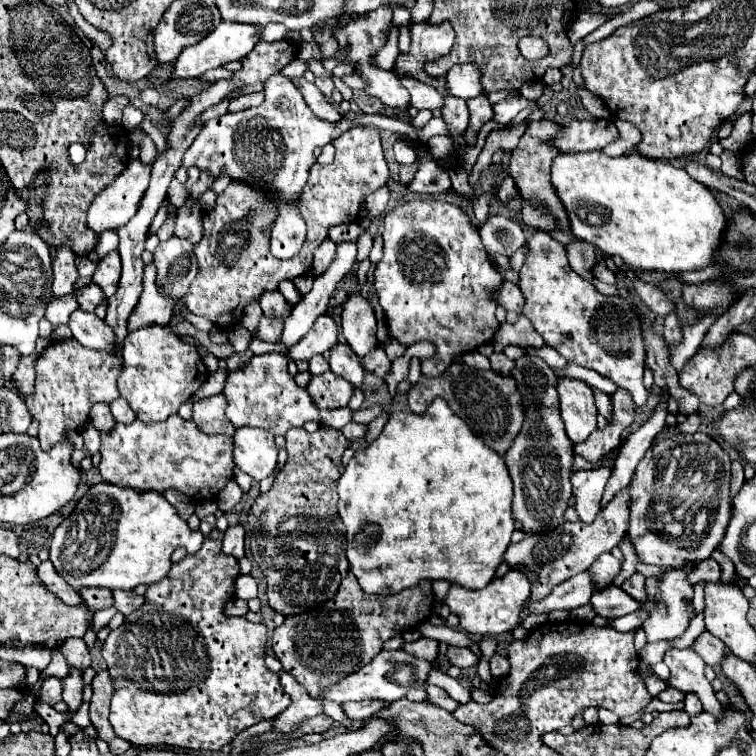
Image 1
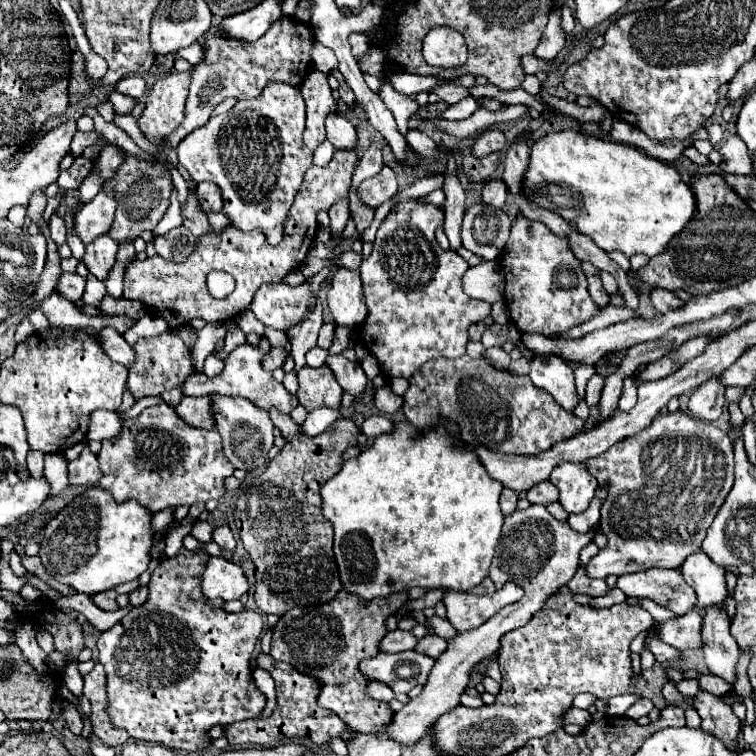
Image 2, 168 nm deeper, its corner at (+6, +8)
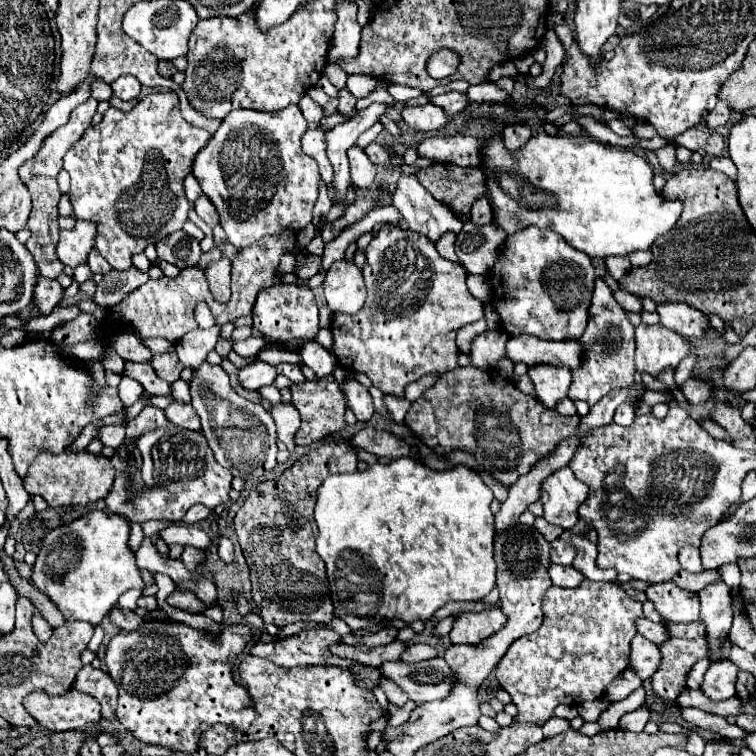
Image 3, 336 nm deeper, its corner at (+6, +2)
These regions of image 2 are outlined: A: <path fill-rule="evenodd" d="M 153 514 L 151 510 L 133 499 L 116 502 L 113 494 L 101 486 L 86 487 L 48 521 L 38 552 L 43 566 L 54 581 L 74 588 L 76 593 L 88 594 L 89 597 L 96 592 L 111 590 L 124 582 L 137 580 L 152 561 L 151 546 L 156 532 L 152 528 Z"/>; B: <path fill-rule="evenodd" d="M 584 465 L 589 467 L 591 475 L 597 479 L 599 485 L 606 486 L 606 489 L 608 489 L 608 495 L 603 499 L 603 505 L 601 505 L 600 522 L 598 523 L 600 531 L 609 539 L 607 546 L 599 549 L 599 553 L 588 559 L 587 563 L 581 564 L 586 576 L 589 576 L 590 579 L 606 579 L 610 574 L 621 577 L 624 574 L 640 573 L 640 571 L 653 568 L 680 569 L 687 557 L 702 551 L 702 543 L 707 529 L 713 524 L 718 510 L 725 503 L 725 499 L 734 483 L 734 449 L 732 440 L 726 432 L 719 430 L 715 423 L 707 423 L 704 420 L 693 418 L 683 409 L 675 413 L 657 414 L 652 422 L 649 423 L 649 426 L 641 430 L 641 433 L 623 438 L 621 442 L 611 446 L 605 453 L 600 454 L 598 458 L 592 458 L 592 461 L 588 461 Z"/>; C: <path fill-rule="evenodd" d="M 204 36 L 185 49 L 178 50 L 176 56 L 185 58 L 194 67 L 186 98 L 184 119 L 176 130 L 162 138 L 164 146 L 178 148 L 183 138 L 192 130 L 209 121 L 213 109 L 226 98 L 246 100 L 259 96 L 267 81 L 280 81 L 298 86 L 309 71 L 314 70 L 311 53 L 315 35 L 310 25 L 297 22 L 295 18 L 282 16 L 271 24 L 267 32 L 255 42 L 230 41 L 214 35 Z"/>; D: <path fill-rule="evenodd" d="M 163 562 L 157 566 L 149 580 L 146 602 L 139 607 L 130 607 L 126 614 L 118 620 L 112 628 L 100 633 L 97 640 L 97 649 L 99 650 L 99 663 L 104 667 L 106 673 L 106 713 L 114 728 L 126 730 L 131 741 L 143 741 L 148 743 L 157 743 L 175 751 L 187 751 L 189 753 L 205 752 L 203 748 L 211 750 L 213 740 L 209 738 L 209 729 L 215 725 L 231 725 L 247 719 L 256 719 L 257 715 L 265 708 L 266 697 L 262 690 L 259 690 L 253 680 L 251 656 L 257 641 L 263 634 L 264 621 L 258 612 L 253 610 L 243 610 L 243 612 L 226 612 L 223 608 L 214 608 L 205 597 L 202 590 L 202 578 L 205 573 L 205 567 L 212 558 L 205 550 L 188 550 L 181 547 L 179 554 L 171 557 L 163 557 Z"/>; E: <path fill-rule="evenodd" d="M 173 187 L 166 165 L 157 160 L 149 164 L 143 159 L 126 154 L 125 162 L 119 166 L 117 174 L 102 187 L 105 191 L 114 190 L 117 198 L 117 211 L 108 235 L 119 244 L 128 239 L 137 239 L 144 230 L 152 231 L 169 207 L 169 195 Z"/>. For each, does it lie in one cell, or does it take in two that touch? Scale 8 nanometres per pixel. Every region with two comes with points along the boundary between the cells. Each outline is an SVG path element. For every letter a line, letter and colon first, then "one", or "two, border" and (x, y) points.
A: one
B: one
C: two, border (203, 38), (204, 58), (194, 67)
D: one
E: one

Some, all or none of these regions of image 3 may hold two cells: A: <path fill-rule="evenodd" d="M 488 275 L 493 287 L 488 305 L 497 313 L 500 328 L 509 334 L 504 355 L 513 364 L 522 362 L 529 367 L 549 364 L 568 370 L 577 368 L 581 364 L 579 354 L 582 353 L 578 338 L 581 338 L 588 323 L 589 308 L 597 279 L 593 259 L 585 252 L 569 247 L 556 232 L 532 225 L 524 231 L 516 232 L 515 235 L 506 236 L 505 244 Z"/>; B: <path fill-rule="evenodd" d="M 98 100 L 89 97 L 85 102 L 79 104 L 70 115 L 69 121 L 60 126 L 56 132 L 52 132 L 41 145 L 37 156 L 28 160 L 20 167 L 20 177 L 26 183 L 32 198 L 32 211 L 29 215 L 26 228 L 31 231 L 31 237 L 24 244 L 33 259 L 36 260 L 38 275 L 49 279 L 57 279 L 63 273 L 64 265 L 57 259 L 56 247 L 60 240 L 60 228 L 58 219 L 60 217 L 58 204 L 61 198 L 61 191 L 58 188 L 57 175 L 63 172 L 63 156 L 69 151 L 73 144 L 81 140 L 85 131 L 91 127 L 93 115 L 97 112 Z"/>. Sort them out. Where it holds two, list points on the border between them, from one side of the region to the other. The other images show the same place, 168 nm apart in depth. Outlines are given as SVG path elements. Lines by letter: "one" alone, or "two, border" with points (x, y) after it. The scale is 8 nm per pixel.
A: two, border (509, 337), (531, 334), (542, 339), (562, 342), (577, 339)
B: two, border (55, 177), (35, 174), (27, 183)

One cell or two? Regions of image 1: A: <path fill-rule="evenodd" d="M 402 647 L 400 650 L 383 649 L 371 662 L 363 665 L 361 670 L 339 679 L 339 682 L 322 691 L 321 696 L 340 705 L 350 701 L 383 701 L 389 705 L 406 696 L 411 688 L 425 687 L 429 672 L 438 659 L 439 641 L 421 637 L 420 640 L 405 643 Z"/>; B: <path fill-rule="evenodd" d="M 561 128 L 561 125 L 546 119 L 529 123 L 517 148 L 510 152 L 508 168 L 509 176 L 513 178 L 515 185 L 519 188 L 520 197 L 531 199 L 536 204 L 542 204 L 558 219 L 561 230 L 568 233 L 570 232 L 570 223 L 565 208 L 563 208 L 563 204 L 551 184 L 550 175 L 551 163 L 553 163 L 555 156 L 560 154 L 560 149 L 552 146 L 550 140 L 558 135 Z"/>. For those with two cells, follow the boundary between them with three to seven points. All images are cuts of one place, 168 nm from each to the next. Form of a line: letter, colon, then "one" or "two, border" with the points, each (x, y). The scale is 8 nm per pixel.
A: two, border (401, 649), (415, 657), (427, 659), (434, 663)
B: one

